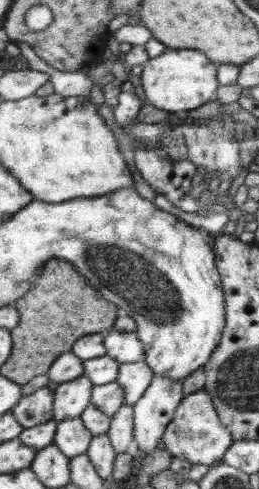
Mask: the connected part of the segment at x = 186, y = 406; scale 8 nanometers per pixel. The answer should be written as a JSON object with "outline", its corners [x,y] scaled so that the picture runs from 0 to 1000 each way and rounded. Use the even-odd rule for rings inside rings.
{"outline":[[[784,793],[737,808],[714,808],[714,816],[672,845],[668,859],[641,871],[629,902],[668,935],[722,939],[737,949],[811,953],[853,945],[876,918],[903,906],[900,890],[884,888],[846,859],[819,808]]]}

